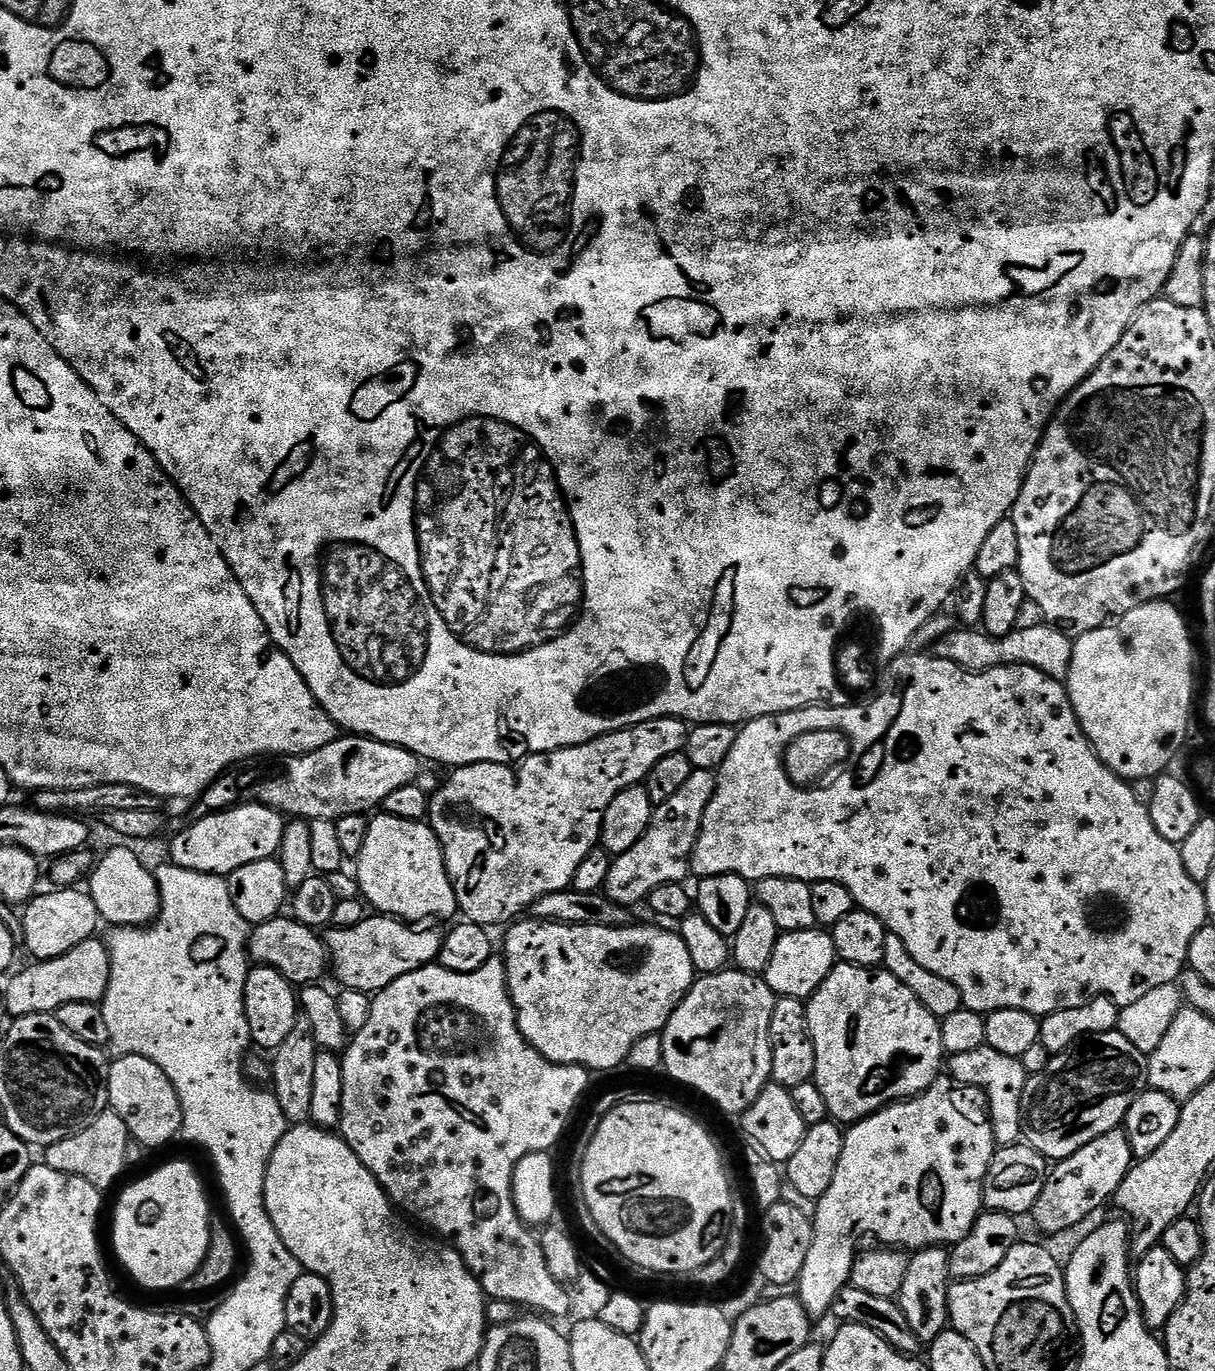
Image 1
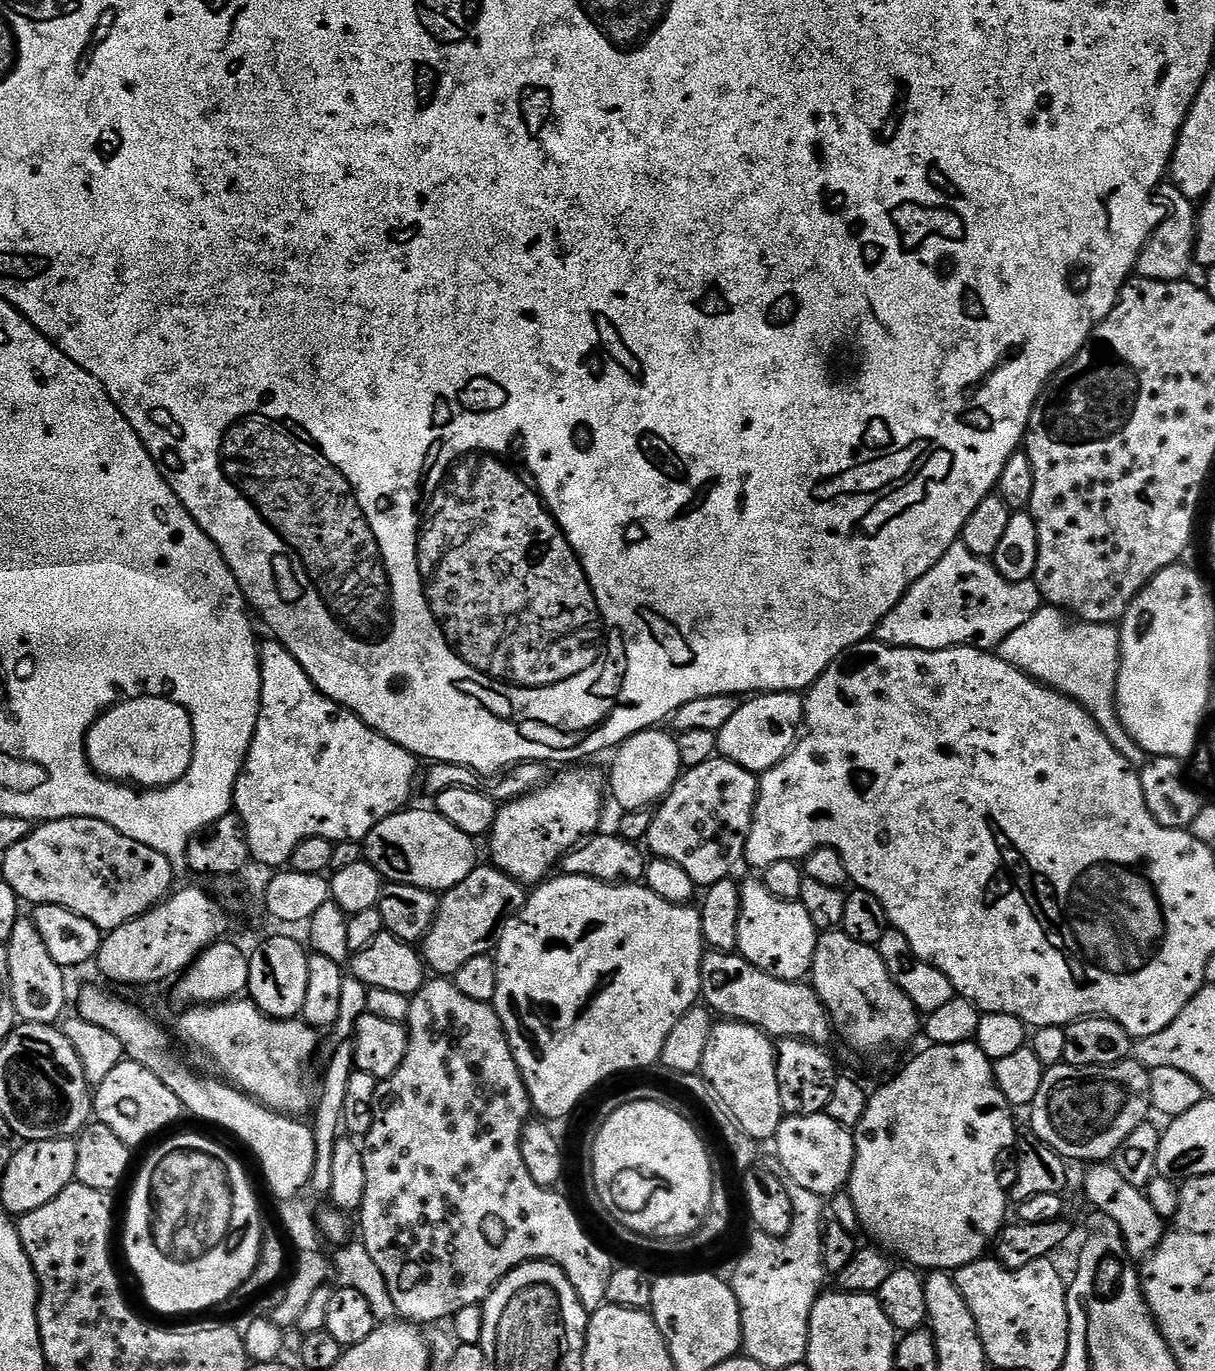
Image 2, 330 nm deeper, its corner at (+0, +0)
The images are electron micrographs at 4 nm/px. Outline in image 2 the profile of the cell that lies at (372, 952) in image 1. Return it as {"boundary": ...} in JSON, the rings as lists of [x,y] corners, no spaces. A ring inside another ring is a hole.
{"boundary":[[[491,866],[475,868],[470,875],[462,878],[462,882],[458,882],[458,886],[454,886],[439,897],[436,917],[422,941],[422,955],[427,971],[440,978],[452,978],[458,970],[462,970],[462,966],[466,966],[466,962],[470,962],[470,958],[495,953],[506,922],[510,922],[510,918],[522,910],[525,899],[525,885],[519,884],[514,878]]]}

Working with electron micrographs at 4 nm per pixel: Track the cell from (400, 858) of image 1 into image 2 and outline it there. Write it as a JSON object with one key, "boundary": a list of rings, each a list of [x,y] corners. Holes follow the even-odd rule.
{"boundary":[[[411,808],[395,812],[390,818],[378,822],[374,830],[370,830],[370,834],[362,841],[363,859],[373,864],[385,881],[418,886],[437,894],[449,892],[478,867],[477,841],[462,834],[458,826],[446,822],[440,812]]]}

